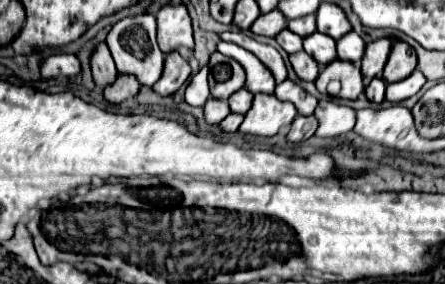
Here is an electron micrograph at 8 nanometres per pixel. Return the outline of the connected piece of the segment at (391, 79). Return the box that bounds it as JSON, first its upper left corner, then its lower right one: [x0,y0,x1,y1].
[383,41,417,83]

